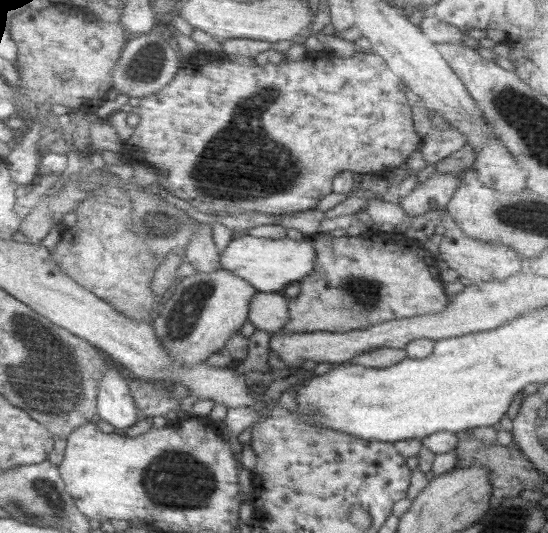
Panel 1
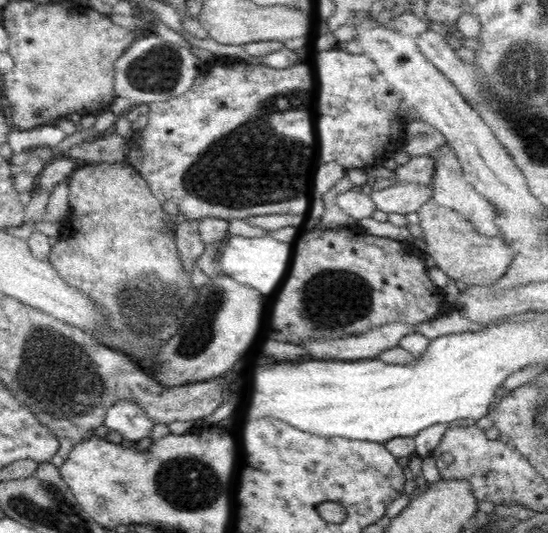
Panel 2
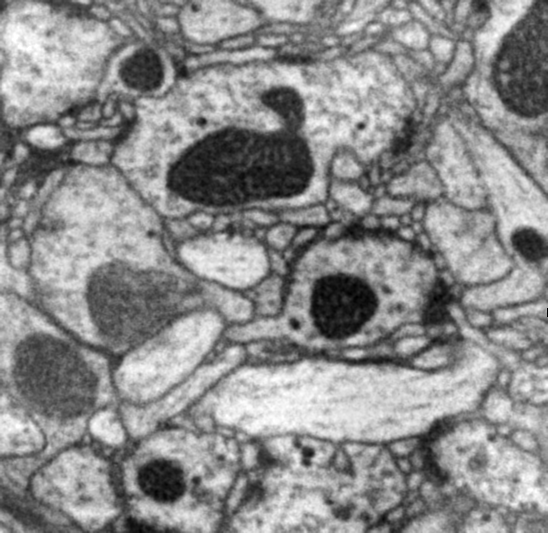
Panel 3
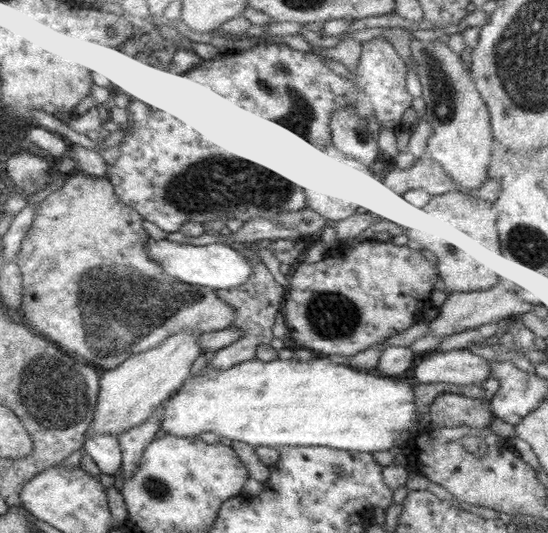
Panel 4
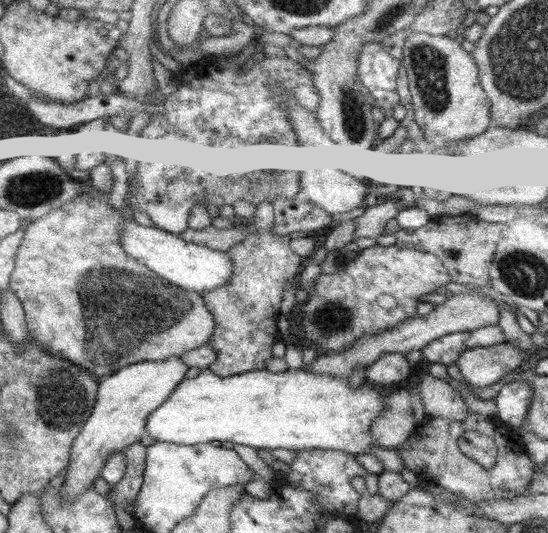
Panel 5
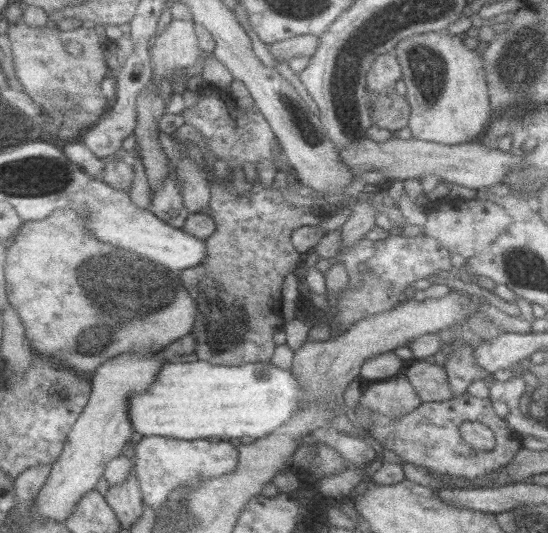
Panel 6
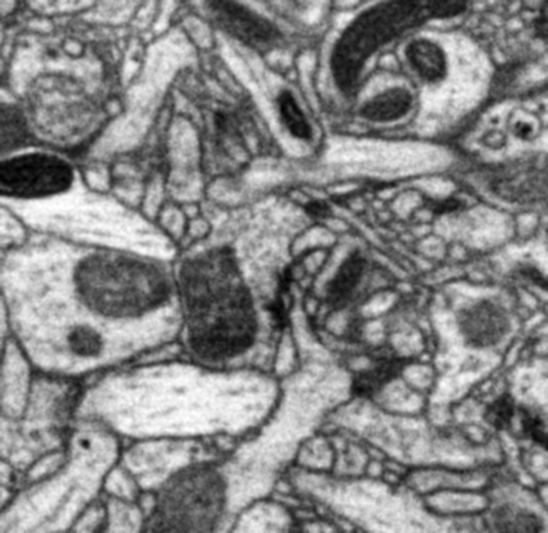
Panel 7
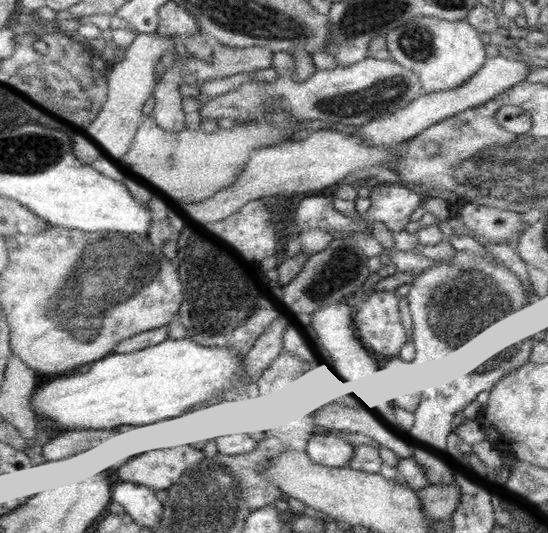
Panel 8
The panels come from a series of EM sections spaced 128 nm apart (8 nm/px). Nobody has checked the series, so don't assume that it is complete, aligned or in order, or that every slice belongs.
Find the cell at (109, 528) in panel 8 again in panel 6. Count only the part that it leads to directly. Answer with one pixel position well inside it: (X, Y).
(128, 500)

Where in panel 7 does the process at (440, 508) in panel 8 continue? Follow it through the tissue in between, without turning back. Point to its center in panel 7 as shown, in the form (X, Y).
(442, 502)

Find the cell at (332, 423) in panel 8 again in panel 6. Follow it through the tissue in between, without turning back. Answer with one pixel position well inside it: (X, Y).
(429, 438)

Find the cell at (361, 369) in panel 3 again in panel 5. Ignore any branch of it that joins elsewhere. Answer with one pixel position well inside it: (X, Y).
(265, 411)

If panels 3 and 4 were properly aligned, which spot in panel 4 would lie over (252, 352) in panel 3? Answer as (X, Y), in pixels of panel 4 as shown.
(251, 354)

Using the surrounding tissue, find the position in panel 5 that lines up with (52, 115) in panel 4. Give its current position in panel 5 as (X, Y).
(55, 104)

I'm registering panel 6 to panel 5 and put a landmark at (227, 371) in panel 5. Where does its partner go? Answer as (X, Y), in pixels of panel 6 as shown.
(227, 358)

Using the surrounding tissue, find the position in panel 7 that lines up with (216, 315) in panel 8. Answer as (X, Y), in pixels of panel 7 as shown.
(212, 343)

